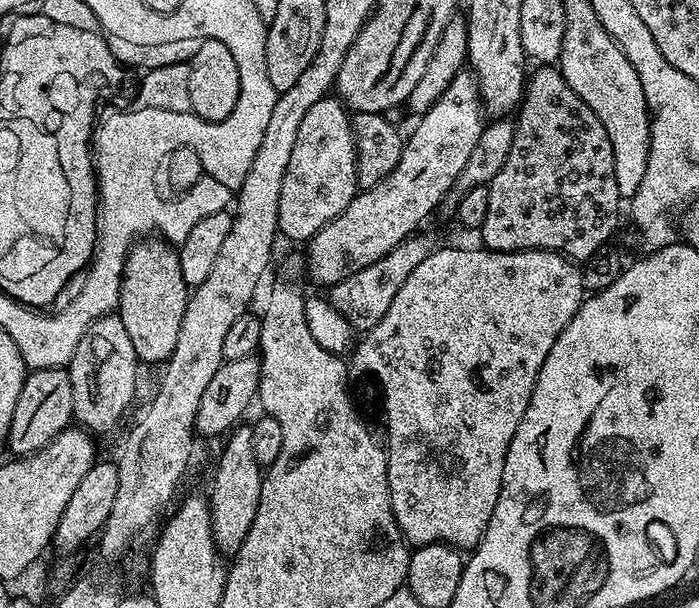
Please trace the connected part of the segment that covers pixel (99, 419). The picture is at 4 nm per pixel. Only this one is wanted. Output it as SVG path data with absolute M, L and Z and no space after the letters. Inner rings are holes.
M119 315L101 317L89 329L71 363L66 366L72 387L72 414L75 423L89 433L108 432L120 424L136 396L136 351Z

